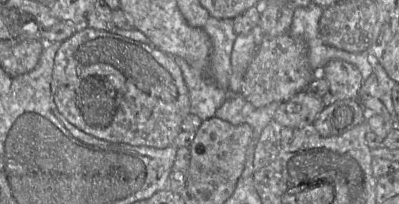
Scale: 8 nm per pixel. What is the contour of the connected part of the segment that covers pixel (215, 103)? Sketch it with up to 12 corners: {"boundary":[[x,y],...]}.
{"boundary":[[210,16],[207,74],[173,57],[202,122],[229,97],[233,19]]}

